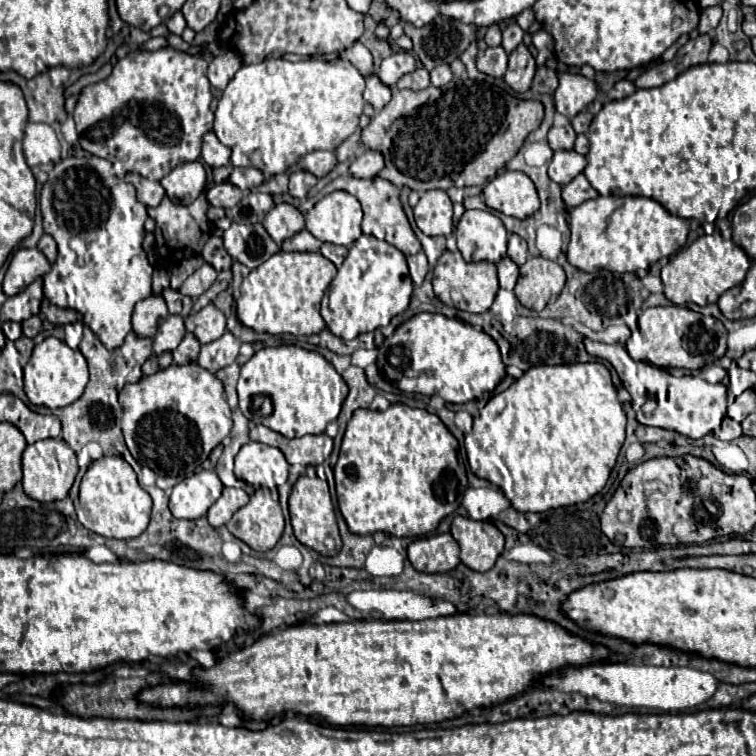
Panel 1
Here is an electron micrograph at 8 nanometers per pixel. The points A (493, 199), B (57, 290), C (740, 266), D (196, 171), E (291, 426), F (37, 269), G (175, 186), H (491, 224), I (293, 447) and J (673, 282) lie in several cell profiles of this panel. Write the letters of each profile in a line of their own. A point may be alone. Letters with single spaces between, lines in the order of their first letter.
A
B
C J
D G
E
F
H
I

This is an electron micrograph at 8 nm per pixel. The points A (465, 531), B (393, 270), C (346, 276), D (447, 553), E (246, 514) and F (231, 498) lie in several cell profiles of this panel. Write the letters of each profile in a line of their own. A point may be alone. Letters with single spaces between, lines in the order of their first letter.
A
B C
D
E
F

